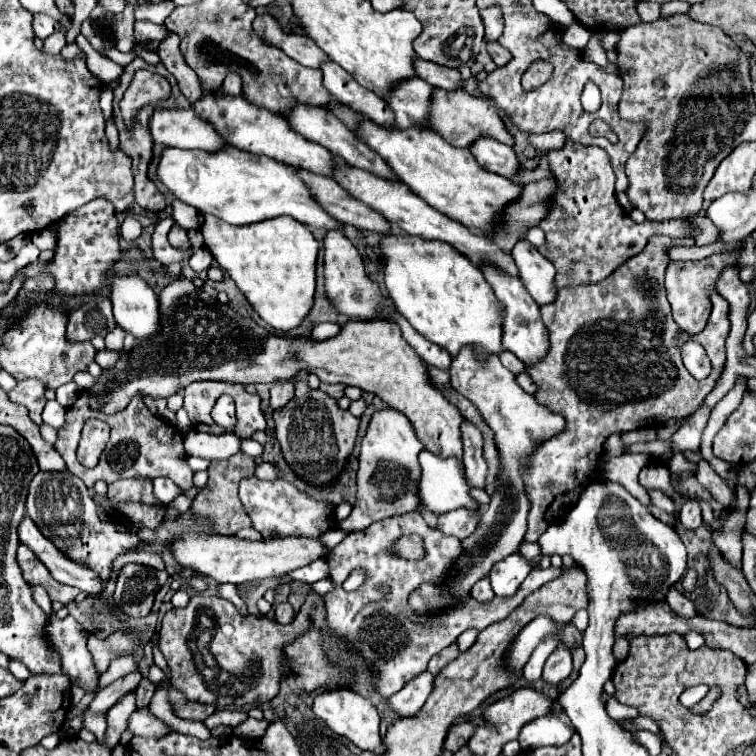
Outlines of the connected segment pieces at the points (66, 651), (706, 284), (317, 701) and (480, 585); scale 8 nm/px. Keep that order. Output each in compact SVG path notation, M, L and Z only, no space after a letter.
M50 614L46 636L62 656L62 670L70 676L70 680L84 686L86 692L96 690L98 674L94 670L92 654L86 648L88 636L84 628L72 616L58 620L54 614Z
M732 250L732 252L724 252L724 254L712 254L704 260L698 262L670 262L668 270L666 270L666 292L668 292L668 300L672 304L672 316L674 322L680 326L680 330L684 330L686 334L698 334L710 316L710 294L716 292L716 282L722 276L722 272L728 266L740 266L740 250Z
M334 688L334 690L320 690L314 696L312 702L314 714L324 720L336 734L348 738L352 744L356 744L360 750L370 750L370 752L382 752L382 738L380 738L380 716L372 702L364 696L360 696L354 690L348 688Z
M484 576L480 582L476 582L476 584L472 586L470 594L472 594L478 602L482 602L482 600L486 602L486 600L494 598L494 592L492 592L492 588L490 588L490 580L488 580L488 576Z

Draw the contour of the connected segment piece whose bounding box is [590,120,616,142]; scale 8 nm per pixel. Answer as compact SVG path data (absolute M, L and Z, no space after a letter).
M594 120L594 122L590 124L590 134L594 134L594 136L604 136L604 138L608 138L610 142L616 142L610 126L608 126L604 120Z

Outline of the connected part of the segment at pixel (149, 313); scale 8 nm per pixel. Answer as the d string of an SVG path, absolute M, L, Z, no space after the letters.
M138 274L114 276L110 300L116 324L138 342L150 340L160 330L158 296Z

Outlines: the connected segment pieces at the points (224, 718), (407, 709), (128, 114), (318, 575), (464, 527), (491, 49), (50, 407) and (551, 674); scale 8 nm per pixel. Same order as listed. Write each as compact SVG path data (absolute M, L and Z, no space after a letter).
M216 710L208 720L206 720L206 726L212 730L214 726L230 726L234 728L236 724L240 724L244 718L248 718L246 712L240 712L240 710Z
M426 670L416 678L412 678L410 682L406 682L406 686L400 692L390 696L388 706L400 718L416 716L432 690L434 690L434 674Z
M138 70L124 94L124 98L120 100L120 108L122 108L122 116L126 120L126 126L132 124L136 110L140 106L146 106L154 100L164 100L170 96L170 84L164 76L150 72L150 70Z
M318 558L318 560L314 560L312 564L308 564L308 566L304 566L304 568L298 568L298 570L294 570L294 572L290 572L288 576L290 576L290 580L300 580L300 582L312 584L312 582L316 582L316 580L328 578L328 564L326 564L326 560Z
M454 510L450 514L442 514L442 516L438 516L436 528L442 534L456 536L456 538L464 540L464 538L468 538L476 530L474 514L470 514L470 510Z
M498 42L488 44L486 48L488 48L488 54L492 56L492 60L496 62L496 66L506 66L510 62L510 58L512 58L512 54L504 46L500 46Z
M56 400L48 402L46 408L44 408L44 412L42 412L42 420L44 420L48 426L52 426L54 430L60 430L60 428L64 426L64 422L66 422L64 416L66 416L66 408L62 408Z
M554 650L550 658L544 664L542 680L554 686L560 686L572 672L572 654L566 654L566 650Z

